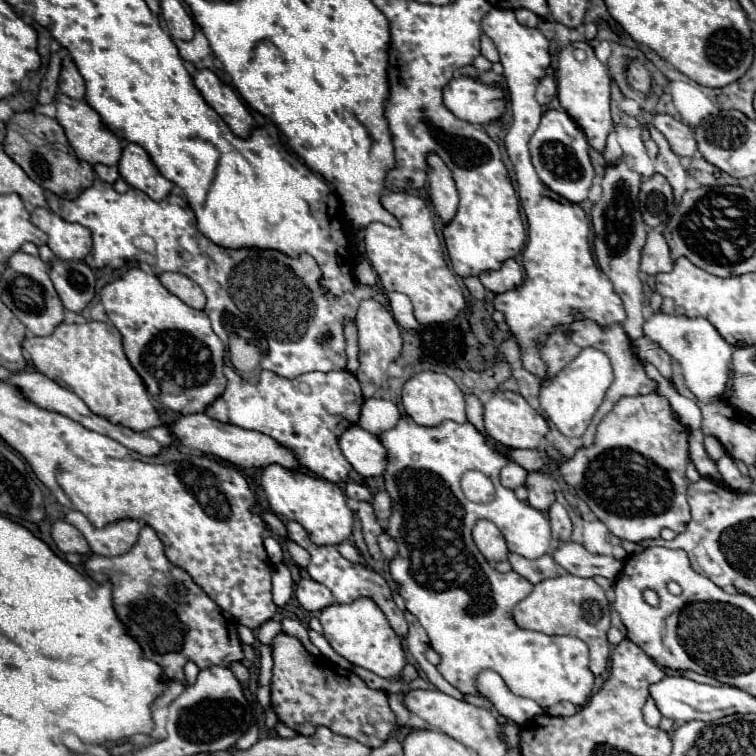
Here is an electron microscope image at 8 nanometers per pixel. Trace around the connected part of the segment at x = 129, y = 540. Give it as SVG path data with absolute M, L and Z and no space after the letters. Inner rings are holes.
M74 509L64 515L64 521L72 523L86 537L92 553L102 557L116 557L128 553L136 543L140 531L140 523L134 519L122 519L104 529L96 529L84 513Z

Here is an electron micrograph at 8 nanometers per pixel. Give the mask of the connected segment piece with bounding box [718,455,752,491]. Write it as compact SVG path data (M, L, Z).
M724 455L720 461L718 461L718 471L724 479L724 483L732 489L742 489L742 491L750 491L752 489L752 479L750 477L742 477L742 473L738 471L736 463L732 457Z

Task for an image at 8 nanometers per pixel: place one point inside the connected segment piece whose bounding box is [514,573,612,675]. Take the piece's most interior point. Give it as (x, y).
(567, 605)

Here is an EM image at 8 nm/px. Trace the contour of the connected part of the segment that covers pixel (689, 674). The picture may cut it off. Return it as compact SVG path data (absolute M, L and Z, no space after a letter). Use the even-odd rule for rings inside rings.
M669 670L669 672L670 672L669 674L685 676L685 677L692 679L693 681L696 681L698 683L710 683L710 685L726 685L726 683L720 683L720 681L716 681L716 679L712 679L712 677L706 677L706 675L700 675L693 671L671 672L671 670Z

